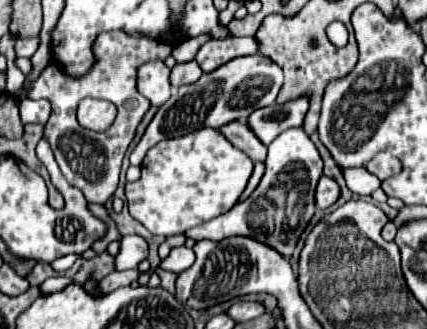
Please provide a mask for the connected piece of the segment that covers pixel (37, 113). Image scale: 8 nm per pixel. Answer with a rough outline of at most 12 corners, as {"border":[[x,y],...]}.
{"border":[[48,99],[19,102],[20,119],[46,123],[50,117]]}

